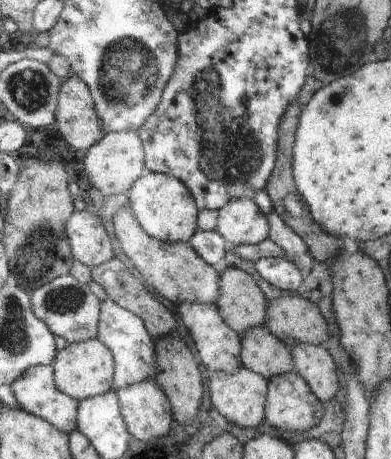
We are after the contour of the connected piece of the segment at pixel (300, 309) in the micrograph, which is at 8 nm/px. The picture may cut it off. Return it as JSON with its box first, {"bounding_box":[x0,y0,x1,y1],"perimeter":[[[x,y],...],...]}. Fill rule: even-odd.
{"bounding_box":[265,296,331,345],"perimeter":[[[299,296],[268,300],[265,326],[283,344],[321,345],[331,336],[330,327],[316,305]]]}

